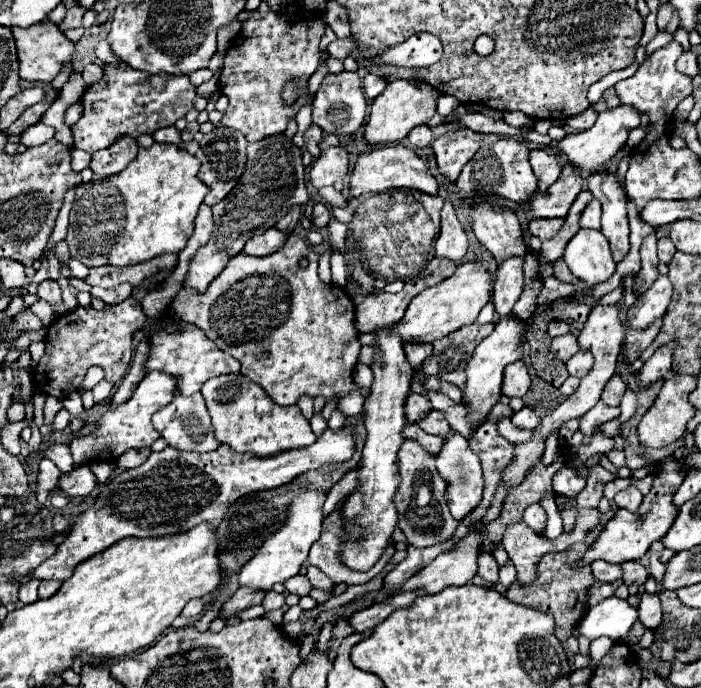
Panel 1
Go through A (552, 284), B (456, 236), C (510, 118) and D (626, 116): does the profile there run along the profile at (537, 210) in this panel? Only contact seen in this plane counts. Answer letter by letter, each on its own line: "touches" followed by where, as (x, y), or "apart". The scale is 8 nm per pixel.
A: apart
B: apart
C: apart
D: touches (575, 168)

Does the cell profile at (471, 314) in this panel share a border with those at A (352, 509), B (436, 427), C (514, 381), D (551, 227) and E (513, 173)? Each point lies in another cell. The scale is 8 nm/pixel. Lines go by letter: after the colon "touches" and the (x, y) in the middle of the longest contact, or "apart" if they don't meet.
A: touches (396, 334)
B: apart
C: apart
D: apart
E: apart

